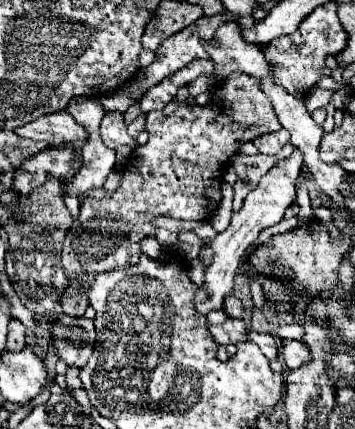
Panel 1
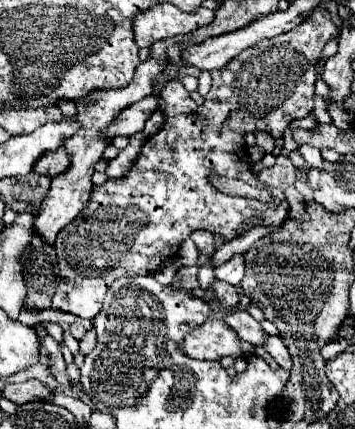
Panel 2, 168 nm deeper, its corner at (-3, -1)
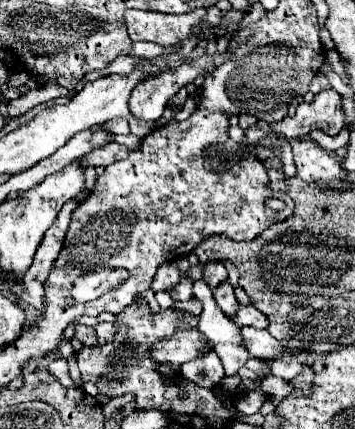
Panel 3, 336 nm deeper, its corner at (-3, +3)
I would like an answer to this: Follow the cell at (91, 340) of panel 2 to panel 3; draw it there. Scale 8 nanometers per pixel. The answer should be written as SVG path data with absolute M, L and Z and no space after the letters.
M101 322L101 324L97 324L95 330L97 330L99 344L107 344L107 342L111 342L113 336L117 334L117 328L115 328L113 324L109 324L109 322Z

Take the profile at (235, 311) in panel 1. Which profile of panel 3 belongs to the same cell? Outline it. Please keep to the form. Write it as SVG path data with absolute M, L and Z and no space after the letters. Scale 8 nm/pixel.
M205 262L203 264L203 278L211 288L215 288L219 282L223 282L227 278L227 270L221 262Z

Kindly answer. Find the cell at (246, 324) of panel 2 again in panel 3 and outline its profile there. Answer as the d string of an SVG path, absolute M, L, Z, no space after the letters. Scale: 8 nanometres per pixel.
M223 280L215 290L213 290L213 298L217 302L217 306L227 314L233 316L237 312L237 298L233 294L233 286L229 284L229 280Z

